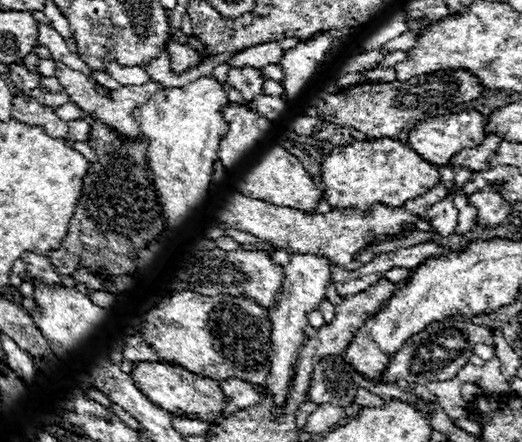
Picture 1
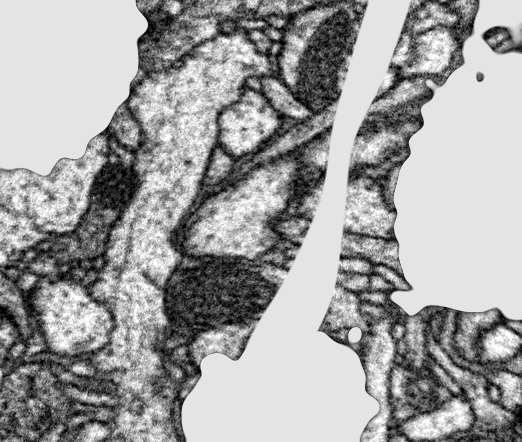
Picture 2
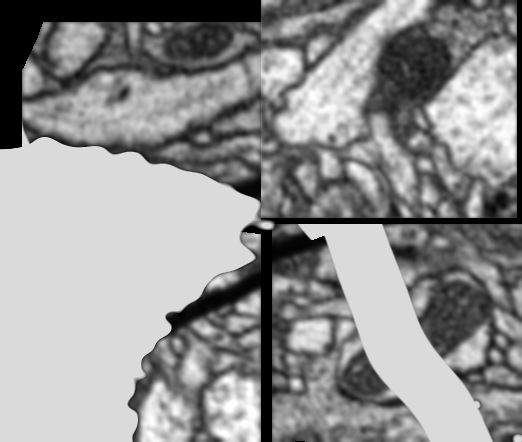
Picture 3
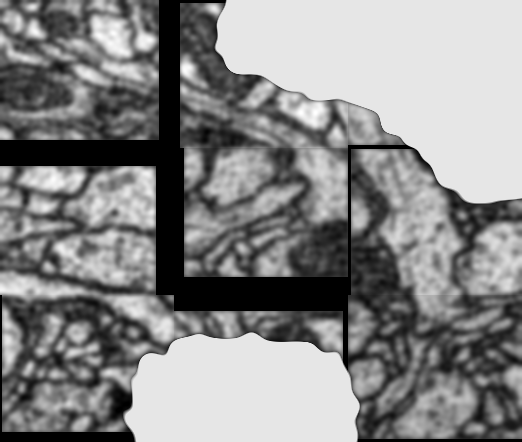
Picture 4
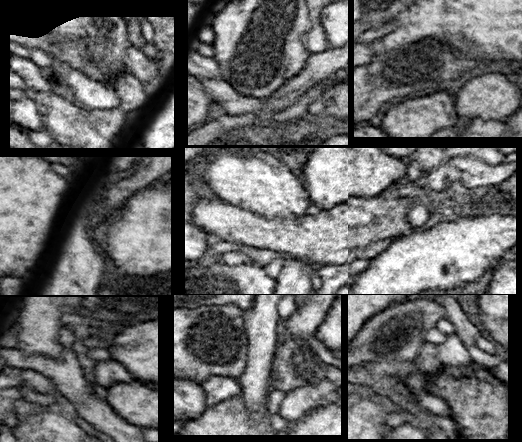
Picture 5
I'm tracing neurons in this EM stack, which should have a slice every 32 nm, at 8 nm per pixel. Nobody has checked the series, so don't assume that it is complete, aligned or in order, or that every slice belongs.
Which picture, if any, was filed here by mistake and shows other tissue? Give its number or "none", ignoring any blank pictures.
none

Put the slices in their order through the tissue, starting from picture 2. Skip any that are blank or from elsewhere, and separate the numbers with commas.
2, 4, 5, 3, 1

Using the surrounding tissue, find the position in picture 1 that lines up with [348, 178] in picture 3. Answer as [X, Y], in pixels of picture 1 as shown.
[137, 66]

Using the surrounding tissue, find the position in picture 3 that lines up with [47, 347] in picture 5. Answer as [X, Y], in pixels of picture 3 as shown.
[194, 340]

